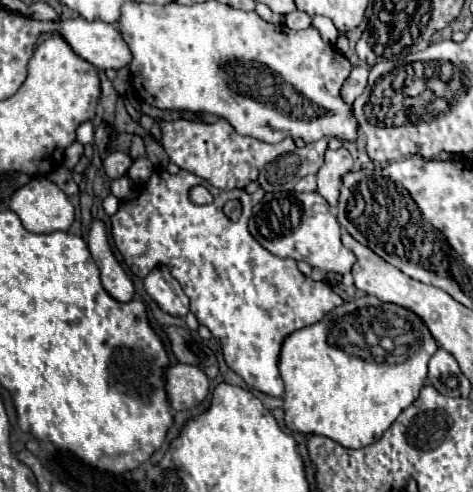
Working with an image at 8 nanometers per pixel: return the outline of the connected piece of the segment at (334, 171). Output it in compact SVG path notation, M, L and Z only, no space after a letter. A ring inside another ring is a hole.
M342 147L338 151L326 151L324 155L324 165L318 171L318 193L332 205L338 205L338 195L340 195L340 185L342 177L354 169L352 155Z

